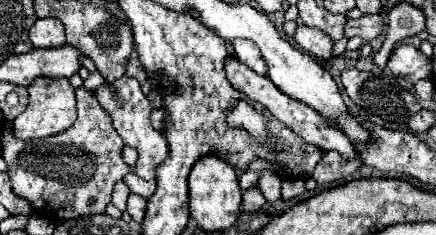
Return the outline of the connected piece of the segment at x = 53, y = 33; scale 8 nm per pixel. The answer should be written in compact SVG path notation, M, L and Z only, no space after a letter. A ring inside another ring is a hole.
M38 19L30 29L30 41L34 47L40 47L40 49L66 45L64 25L56 19Z

